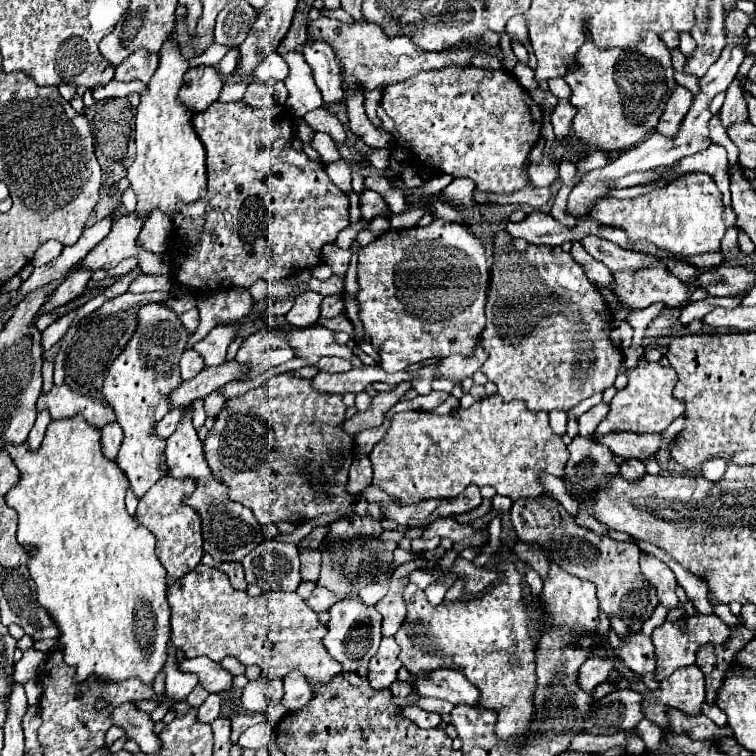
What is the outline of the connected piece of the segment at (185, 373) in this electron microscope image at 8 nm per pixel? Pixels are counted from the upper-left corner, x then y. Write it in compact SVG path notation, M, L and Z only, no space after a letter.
M194 349L182 353L182 357L180 357L180 377L182 379L194 377L196 373L202 371L202 367L204 367L204 361L202 361L202 357Z

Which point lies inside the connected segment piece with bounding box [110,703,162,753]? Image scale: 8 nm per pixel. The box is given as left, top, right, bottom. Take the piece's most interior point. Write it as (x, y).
(139, 727)

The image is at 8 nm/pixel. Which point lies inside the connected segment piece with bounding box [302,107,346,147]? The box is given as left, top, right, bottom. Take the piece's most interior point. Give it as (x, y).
(320, 119)

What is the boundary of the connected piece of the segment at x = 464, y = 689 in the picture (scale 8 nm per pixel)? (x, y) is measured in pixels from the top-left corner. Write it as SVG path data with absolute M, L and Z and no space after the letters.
M434 671L430 677L416 677L414 687L420 697L436 697L454 705L478 705L480 689L458 671Z

